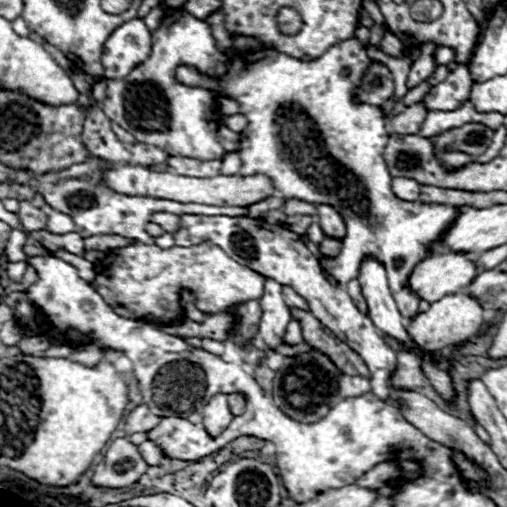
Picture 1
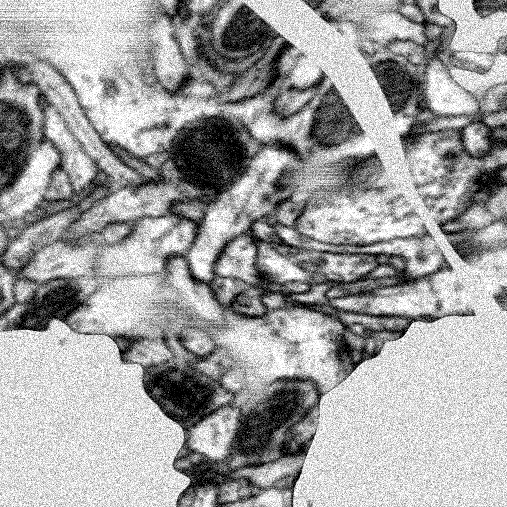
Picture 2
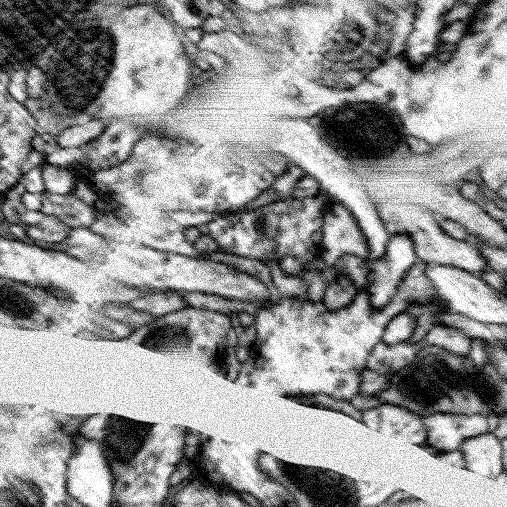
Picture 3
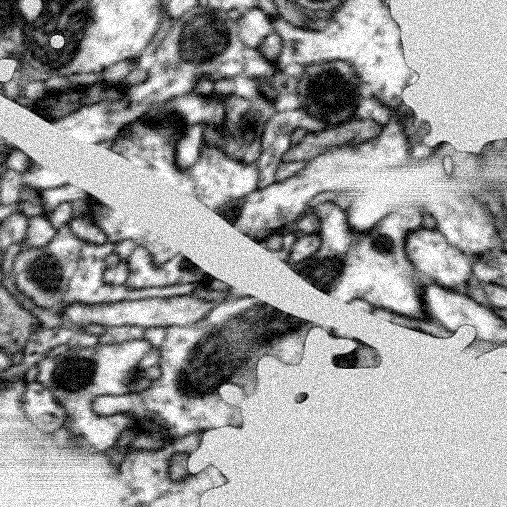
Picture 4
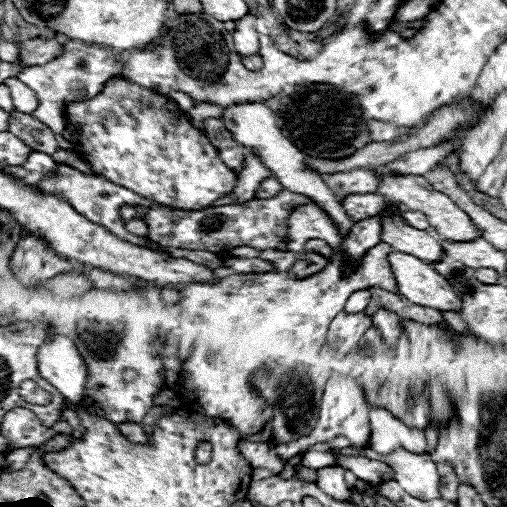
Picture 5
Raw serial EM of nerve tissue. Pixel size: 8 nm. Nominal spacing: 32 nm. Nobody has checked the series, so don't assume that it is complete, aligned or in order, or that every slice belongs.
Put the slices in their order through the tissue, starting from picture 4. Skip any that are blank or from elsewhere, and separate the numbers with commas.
4, 1, 5, 3, 2

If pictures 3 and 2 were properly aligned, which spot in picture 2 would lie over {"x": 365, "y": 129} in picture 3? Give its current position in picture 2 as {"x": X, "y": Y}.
{"x": 206, "y": 152}

